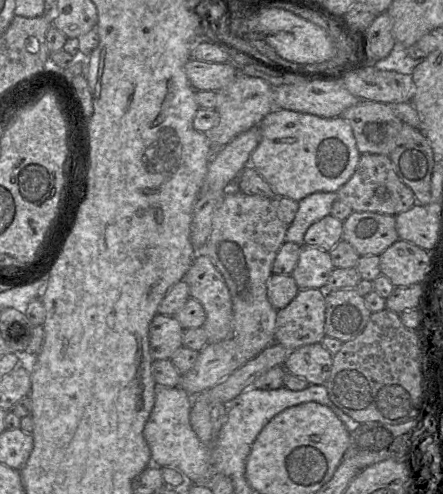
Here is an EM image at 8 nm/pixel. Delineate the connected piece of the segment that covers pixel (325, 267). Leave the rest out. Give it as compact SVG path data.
M303 245L291 275L299 289L325 290L325 285L334 269L329 252L318 247Z

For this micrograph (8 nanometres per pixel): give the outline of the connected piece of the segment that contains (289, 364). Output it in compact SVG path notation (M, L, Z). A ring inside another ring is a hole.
M314 343L289 352L283 366L310 384L324 385L330 375L332 359L333 355L321 343Z

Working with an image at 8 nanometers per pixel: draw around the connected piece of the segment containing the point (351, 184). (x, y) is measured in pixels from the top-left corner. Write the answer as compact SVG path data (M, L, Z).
M362 154L354 174L337 194L338 200L348 205L354 212L396 216L408 211L416 203L413 191L400 180L389 157L380 154Z

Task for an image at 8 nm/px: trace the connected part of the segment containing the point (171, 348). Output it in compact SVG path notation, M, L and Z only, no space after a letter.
M156 314L149 326L150 354L153 360L171 359L183 347L184 329L173 315Z

